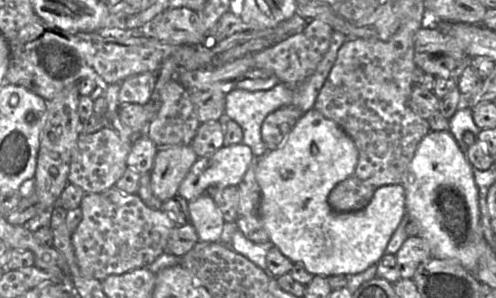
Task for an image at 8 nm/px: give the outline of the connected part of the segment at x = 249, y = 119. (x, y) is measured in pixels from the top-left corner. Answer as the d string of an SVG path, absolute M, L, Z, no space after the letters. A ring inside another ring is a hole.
M333 31L330 46L318 64L314 73L297 85L278 83L269 90L247 91L233 88L225 96L225 119L233 120L240 125L243 131L242 143L249 146L255 158L263 156L268 148L261 137L261 127L264 119L271 112L285 106L293 106L303 113L314 108L316 98L323 87L338 54L339 49L346 42L346 37L339 31Z

